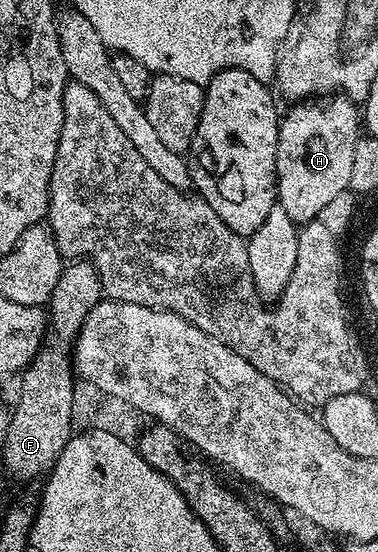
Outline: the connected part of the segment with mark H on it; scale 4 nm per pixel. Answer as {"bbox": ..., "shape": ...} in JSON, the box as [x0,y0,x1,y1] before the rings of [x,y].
{"bbox":[275,96,361,224],"shape":[[[327,96],[322,100],[304,100],[290,107],[291,111],[286,111],[285,117],[279,124],[279,135],[277,136],[277,164],[275,165],[275,192],[277,195],[277,204],[282,207],[285,212],[289,212],[289,216],[296,224],[306,224],[318,219],[321,208],[325,208],[325,204],[330,204],[339,193],[345,192],[351,184],[353,176],[353,160],[357,152],[357,144],[361,137],[361,110],[356,103],[352,102],[346,96]]]}

